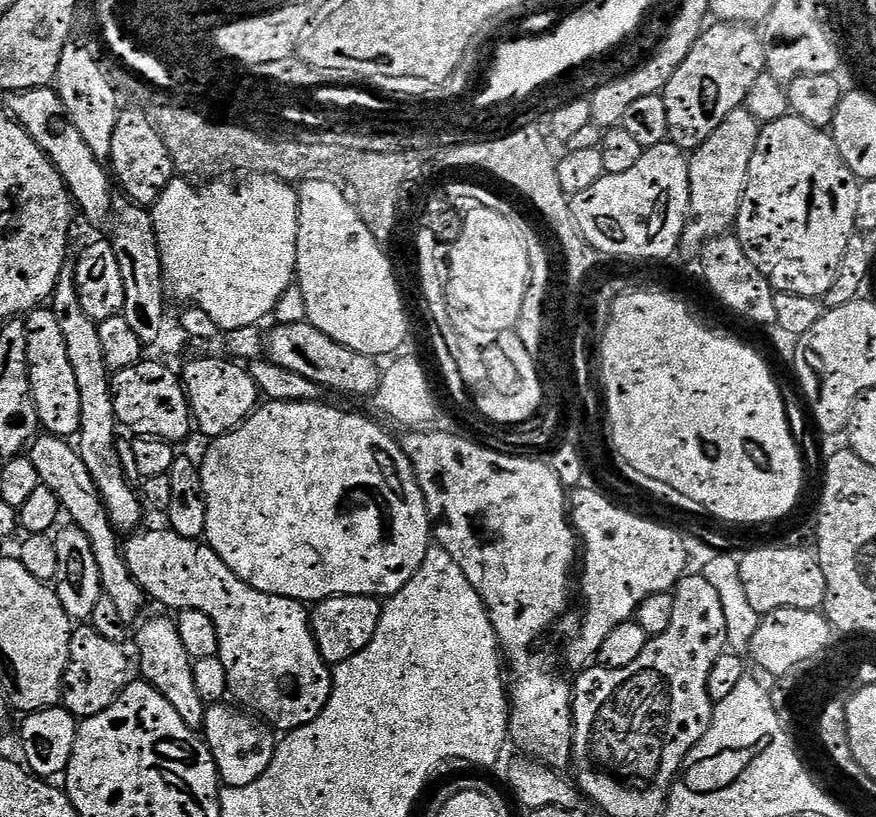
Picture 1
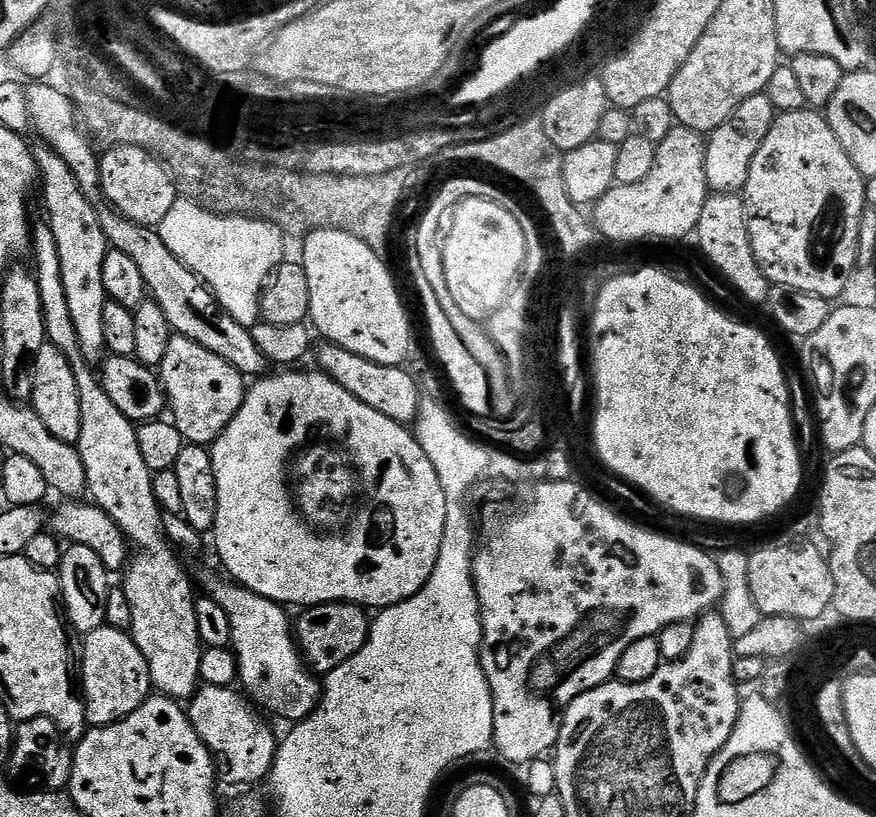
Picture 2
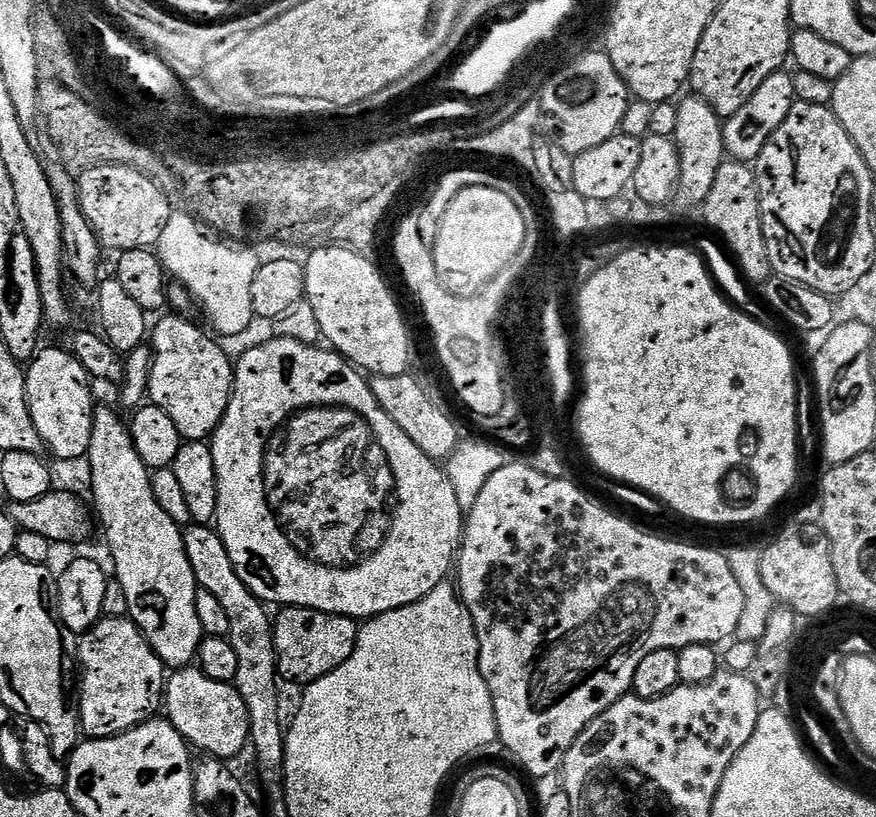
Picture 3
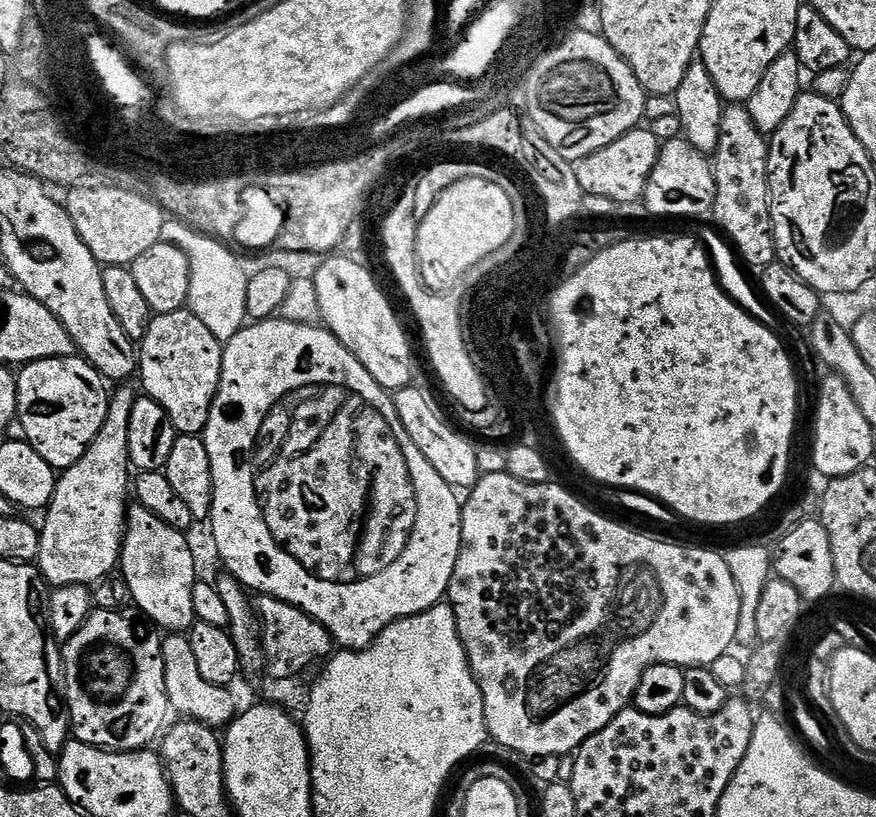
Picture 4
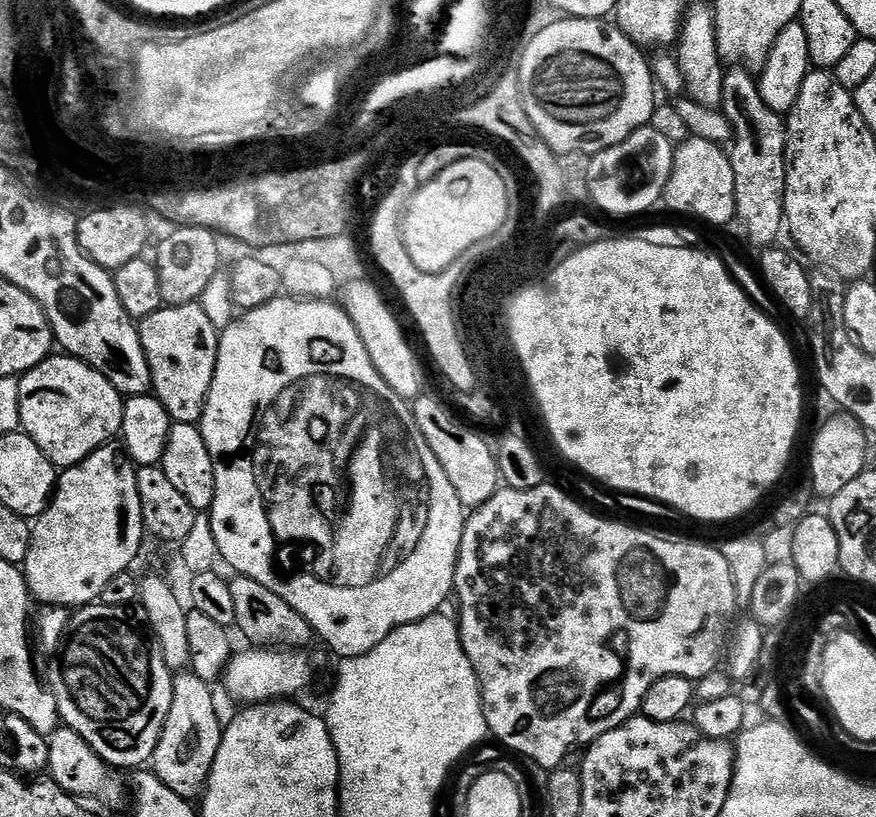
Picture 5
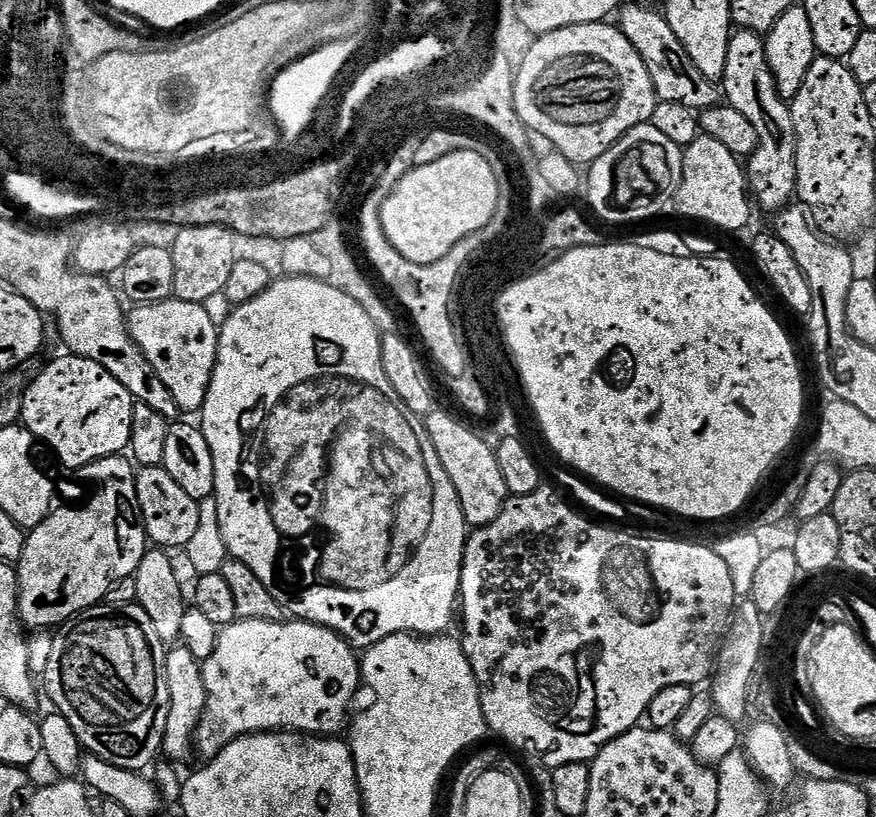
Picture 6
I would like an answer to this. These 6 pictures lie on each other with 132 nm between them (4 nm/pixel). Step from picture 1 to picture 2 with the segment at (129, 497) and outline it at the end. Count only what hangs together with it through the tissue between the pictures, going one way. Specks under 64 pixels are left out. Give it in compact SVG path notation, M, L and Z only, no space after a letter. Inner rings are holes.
M40 142L37 145L31 149L32 158L36 163L39 187L44 187L44 212L48 215L46 223L54 234L70 319L74 322L82 354L90 365L96 366L106 356L102 306L108 303L109 298L102 286L102 262L110 245L100 225L101 213L96 212L92 206L93 201L84 193L82 186L78 186L78 180L74 178L70 166L66 166L60 155L47 144Z

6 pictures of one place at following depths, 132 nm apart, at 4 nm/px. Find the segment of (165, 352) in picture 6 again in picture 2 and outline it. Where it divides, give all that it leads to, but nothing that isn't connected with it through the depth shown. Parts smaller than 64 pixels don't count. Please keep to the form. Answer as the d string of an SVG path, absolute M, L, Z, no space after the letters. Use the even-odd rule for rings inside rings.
M173 335L158 375L170 412L172 408L170 419L189 444L215 444L244 401L246 377L234 370L230 362L218 358L218 354L210 354L206 346L198 346L198 342L190 342L185 336Z

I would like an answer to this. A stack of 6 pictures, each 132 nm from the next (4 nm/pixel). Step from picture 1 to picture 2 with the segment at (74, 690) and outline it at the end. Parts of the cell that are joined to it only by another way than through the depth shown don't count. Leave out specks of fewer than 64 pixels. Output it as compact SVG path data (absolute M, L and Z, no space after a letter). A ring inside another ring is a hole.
M102 627L87 633L84 640L84 657L79 657L78 672L84 675L82 699L84 718L89 725L103 726L126 718L149 699L153 691L150 666L142 658L142 650L133 642L128 632Z

